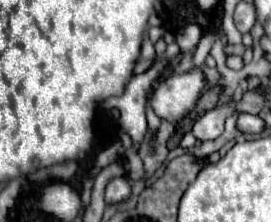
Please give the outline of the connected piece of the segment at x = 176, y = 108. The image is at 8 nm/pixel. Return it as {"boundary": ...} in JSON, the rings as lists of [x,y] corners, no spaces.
{"boundary":[[[195,66],[181,74],[173,74],[163,80],[151,94],[151,108],[161,120],[177,124],[185,116],[189,116],[189,112],[193,112],[207,84],[209,80],[201,66]]]}

